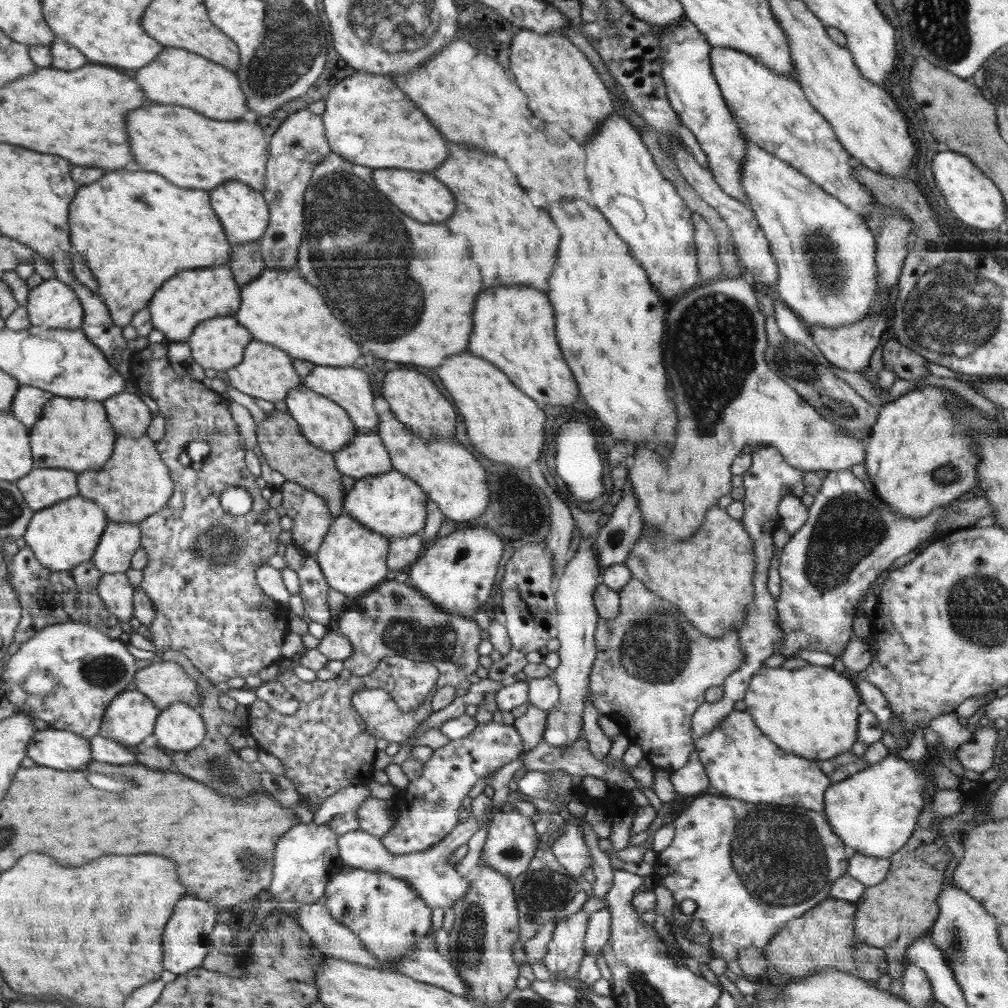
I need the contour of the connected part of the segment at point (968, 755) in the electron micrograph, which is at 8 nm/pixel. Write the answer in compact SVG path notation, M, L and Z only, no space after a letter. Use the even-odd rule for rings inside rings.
M992 723L978 730L973 729L969 742L956 749L942 750L953 753L964 770L983 773L993 766L994 751L997 745L995 740L996 729Z

